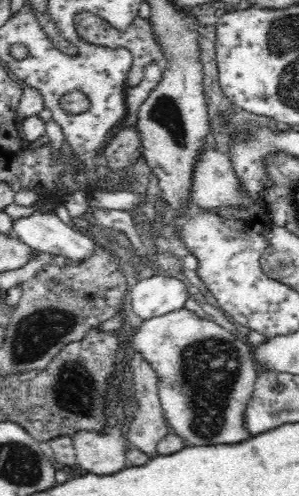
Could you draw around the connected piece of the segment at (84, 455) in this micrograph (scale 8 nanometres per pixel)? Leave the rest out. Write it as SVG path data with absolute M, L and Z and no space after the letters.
M112 423L107 432L88 430L75 432L70 437L76 451L78 466L92 474L114 474L116 471L126 468L126 451L129 444L122 436L122 427L120 429L117 423Z

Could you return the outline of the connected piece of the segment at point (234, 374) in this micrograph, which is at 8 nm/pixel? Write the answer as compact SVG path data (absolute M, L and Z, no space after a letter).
M182 309L143 320L130 346L156 372L167 424L187 445L234 444L251 436L242 425L257 379L248 342L241 342L214 321Z

